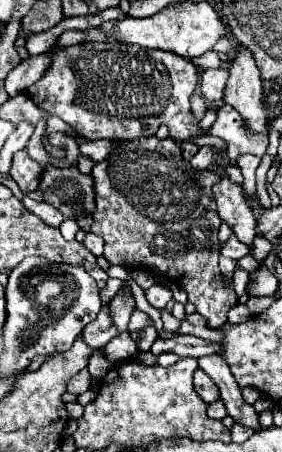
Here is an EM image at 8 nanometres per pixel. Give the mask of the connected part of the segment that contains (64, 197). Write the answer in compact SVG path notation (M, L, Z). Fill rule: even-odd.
M45 165L37 191L43 193L45 203L57 207L63 217L75 219L83 213L93 213L95 183L93 177L81 173L77 165L65 169Z

